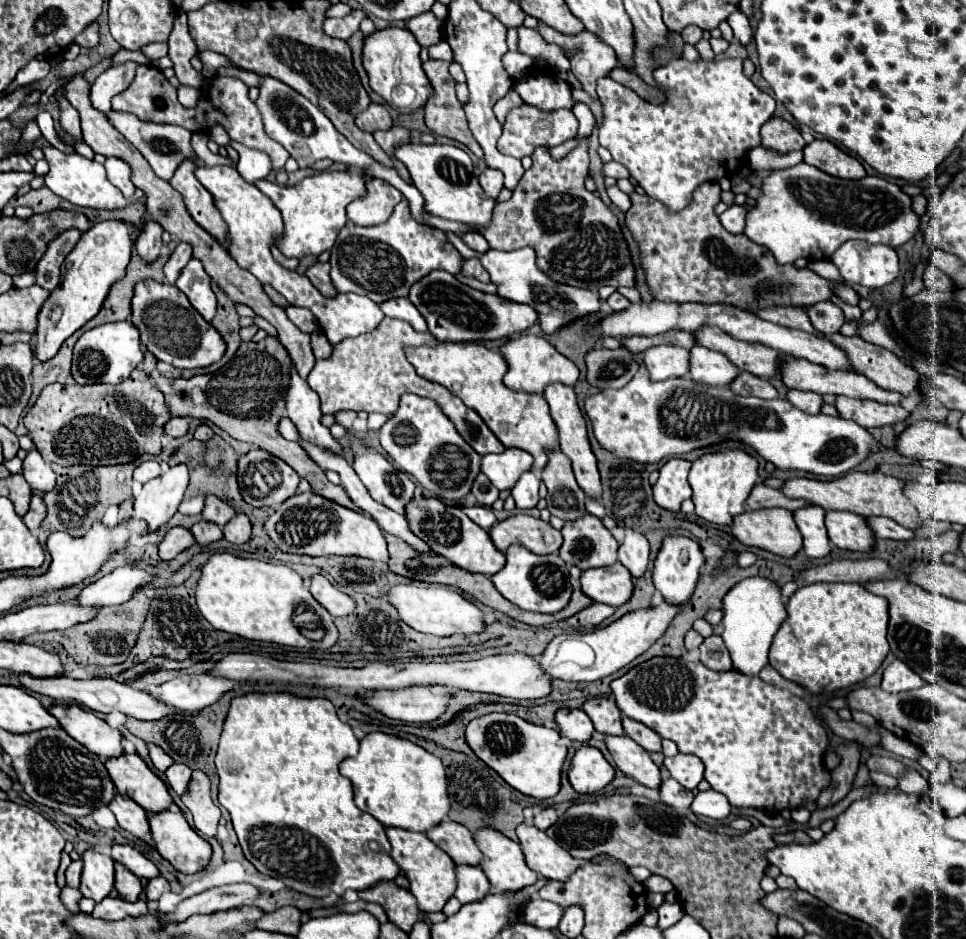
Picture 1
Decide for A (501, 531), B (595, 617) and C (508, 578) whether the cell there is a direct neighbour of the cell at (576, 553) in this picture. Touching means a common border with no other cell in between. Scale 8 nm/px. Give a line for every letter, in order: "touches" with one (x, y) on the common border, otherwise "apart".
A: touches (562, 541)
B: apart
C: touches (563, 560)

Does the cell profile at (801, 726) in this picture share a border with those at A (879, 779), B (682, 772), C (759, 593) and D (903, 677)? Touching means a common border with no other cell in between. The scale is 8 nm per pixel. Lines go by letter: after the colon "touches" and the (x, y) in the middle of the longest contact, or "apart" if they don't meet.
A: apart
B: touches (697, 757)
C: touches (743, 672)
D: apart

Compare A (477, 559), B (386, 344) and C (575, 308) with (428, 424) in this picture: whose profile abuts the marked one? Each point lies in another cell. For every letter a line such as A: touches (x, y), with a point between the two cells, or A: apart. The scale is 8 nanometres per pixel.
A: touches (444, 500)
B: touches (443, 413)
C: apart

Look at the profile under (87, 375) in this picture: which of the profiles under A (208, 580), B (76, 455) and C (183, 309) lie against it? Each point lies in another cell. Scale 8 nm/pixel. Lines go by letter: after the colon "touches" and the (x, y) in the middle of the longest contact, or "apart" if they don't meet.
A: apart
B: touches (105, 382)
C: touches (139, 334)

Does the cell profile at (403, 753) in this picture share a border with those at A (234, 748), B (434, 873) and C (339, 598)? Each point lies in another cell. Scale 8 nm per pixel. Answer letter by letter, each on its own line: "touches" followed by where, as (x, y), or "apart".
A: touches (352, 789)
B: touches (405, 830)
C: apart

